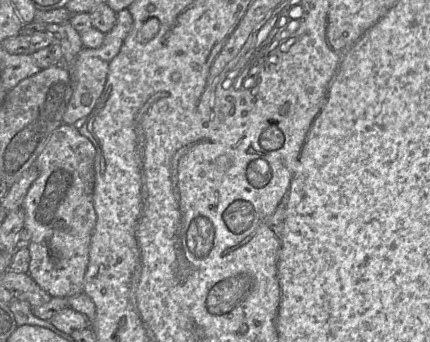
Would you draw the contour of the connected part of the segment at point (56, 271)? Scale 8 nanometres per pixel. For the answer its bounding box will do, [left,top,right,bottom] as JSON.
[22,123,97,298]

